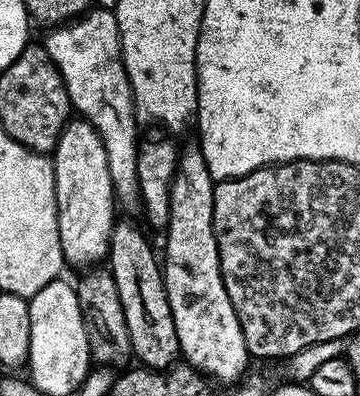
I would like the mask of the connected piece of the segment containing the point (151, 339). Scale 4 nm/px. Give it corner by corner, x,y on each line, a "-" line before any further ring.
115,220
114,230
110,232
110,252
108,254
108,268
116,279
116,291
120,291
120,303
124,303
124,319
128,319
128,335
130,336
130,348
135,358
139,357
141,364
147,369
169,369
171,365
179,360
178,340
176,339
176,323
172,319
172,307
168,307
168,295
166,294
166,279
163,266
154,258
154,249
150,246
148,238
142,234
142,229
134,221

